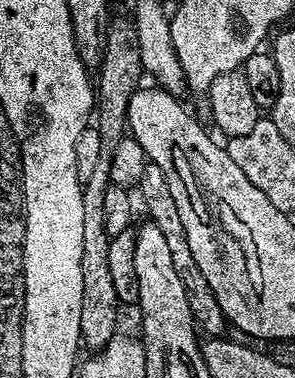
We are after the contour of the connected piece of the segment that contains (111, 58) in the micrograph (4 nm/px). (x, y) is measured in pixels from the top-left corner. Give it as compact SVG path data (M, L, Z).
M116 19L107 24L104 33L104 50L98 64L98 112L100 120L94 123L102 137L102 157L98 157L98 165L82 186L82 325L80 338L83 346L104 348L116 332L116 308L118 300L114 293L114 281L110 278L110 265L106 262L108 252L108 218L106 217L106 189L110 186L110 157L114 153L114 145L125 138L124 122L129 122L128 102L130 97L141 86L140 75L145 74L142 57L138 49L138 37L135 26L124 19Z

